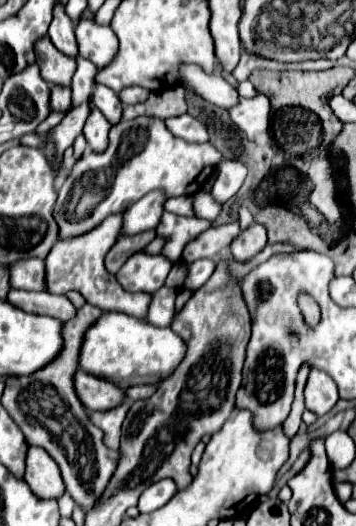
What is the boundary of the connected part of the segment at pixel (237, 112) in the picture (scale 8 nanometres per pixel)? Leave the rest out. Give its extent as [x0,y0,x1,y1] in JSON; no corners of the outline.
[229,94,271,140]

